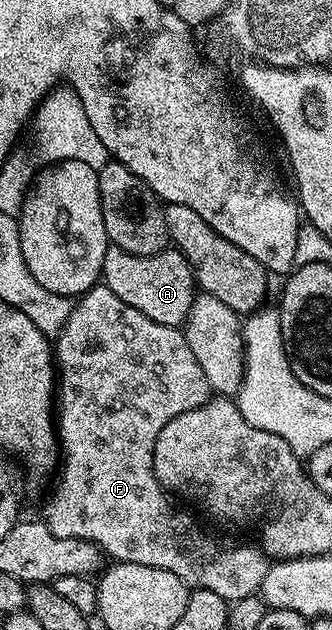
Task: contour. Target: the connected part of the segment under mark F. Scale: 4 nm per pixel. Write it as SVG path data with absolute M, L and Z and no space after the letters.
M97 284L88 289L86 293L79 295L66 324L61 328L60 333L55 335L54 366L58 371L58 417L55 419L54 426L58 431L62 461L58 466L60 479L57 480L56 487L53 488L52 495L49 496L48 503L44 506L44 514L42 514L42 521L47 524L48 530L63 538L81 538L87 542L93 542L109 559L116 562L146 564L150 568L162 568L166 572L174 572L174 576L187 582L189 587L218 592L218 596L222 596L222 600L226 600L229 604L257 593L270 565L268 555L256 544L247 546L246 543L240 542L237 546L231 546L228 542L219 542L218 539L211 538L186 511L175 510L168 503L169 491L164 489L152 471L154 468L154 444L158 440L158 432L162 432L162 428L166 428L166 424L170 424L170 420L174 420L174 416L188 412L190 408L198 408L210 397L208 381L206 376L202 376L202 368L198 368L198 360L194 360L194 352L190 352L190 344L186 344L183 329L158 324L158 320L150 320L150 316L142 316L142 312L138 312L138 308L130 308L130 304L118 300L118 296L114 296L114 292L110 292L108 286Z

